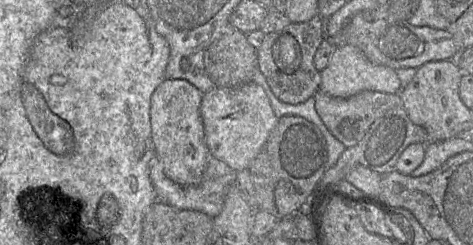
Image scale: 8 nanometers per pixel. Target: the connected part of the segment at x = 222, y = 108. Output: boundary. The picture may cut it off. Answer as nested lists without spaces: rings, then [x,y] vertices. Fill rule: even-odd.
[[[254,81],[234,88],[214,87],[203,95],[200,114],[211,156],[235,171],[249,168],[278,122],[264,89]]]

